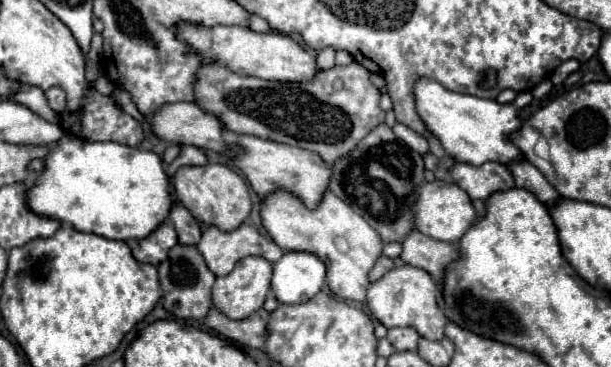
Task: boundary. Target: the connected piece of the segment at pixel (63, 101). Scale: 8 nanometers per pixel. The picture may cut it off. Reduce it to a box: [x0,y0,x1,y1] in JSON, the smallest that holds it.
[45,87,67,113]

